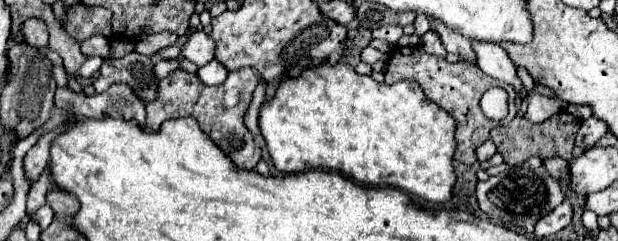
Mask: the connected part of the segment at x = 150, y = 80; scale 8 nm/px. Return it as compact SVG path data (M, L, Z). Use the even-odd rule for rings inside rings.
M129 53L121 59L105 59L101 67L101 77L83 91L87 95L99 95L113 83L125 83L133 93L149 103L157 99L157 77L153 73L153 59L141 53Z

